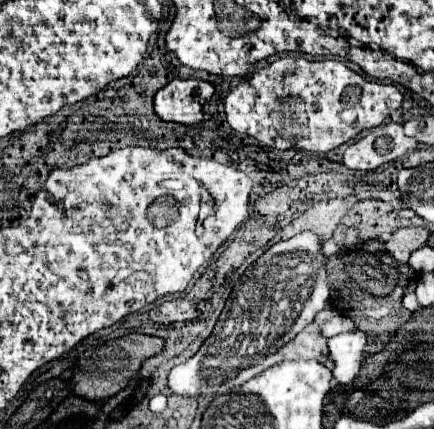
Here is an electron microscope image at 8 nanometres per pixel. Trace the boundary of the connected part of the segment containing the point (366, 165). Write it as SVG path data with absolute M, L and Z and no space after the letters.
M390 122L370 130L364 138L350 144L342 162L350 170L376 170L382 164L398 160L410 148L416 148L416 140L404 134L402 124Z

